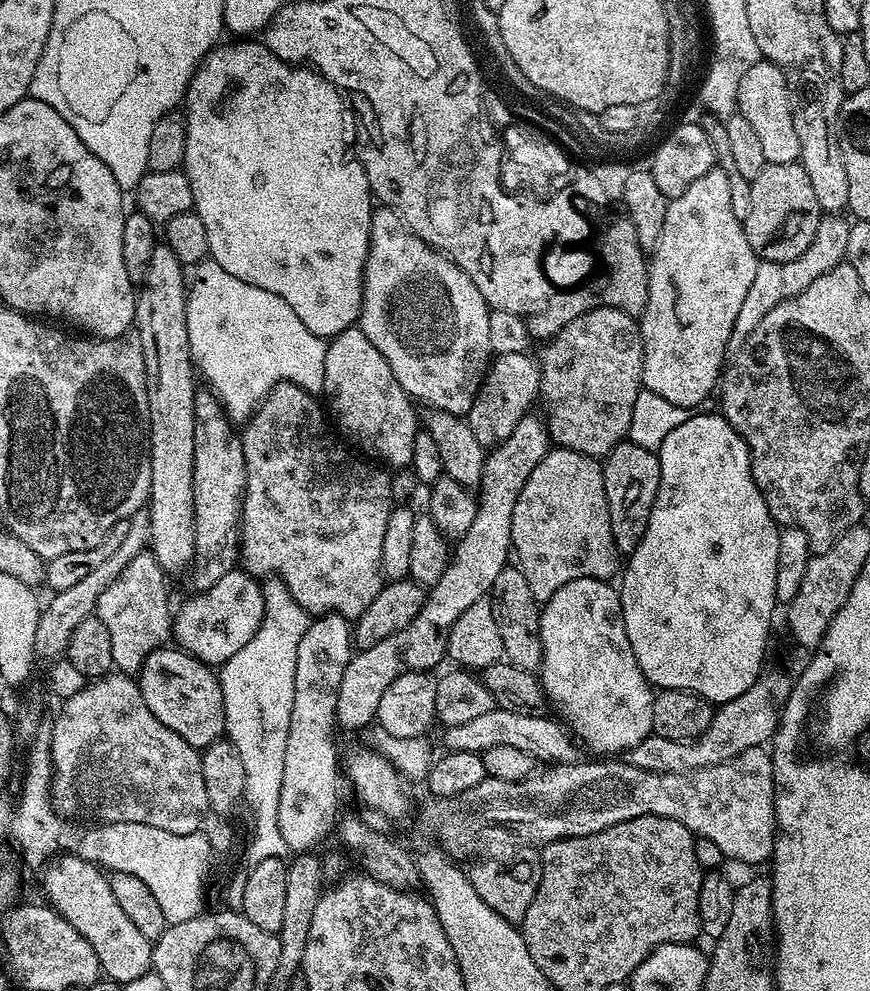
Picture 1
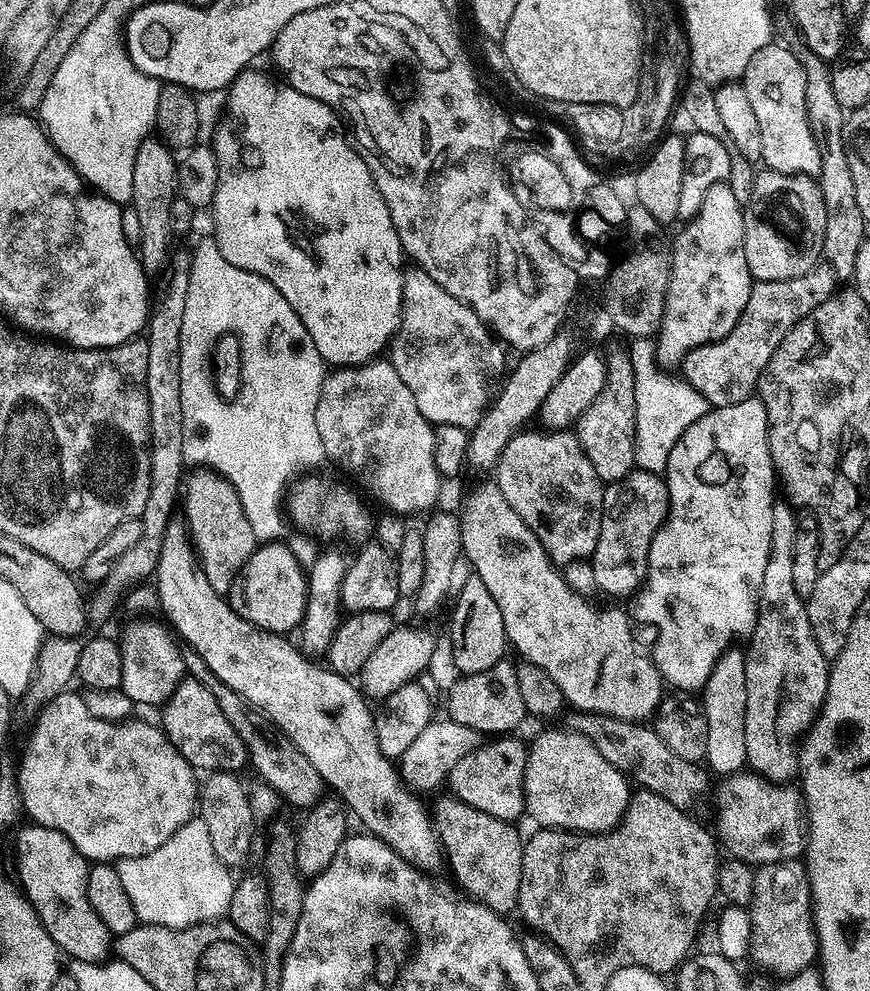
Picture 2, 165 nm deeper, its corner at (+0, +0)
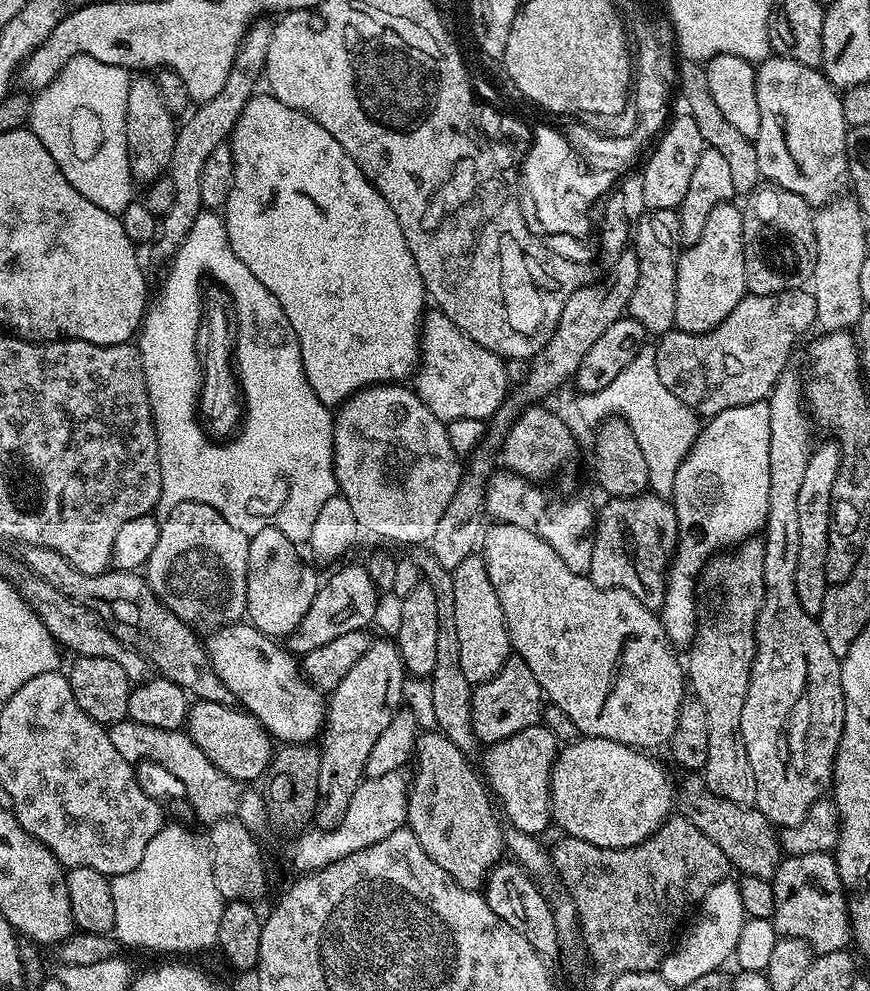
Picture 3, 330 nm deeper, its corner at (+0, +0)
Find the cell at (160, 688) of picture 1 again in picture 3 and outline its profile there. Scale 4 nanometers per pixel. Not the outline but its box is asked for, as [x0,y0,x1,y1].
[186,699,274,782]

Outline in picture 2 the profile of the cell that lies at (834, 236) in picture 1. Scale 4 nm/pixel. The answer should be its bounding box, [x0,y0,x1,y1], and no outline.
[682,262,837,408]

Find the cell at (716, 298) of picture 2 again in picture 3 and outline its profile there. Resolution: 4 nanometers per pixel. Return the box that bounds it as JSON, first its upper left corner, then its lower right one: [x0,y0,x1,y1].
[674,202,748,334]

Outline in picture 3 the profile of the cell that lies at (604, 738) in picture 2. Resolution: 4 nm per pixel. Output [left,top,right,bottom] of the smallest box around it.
[674,774,782,880]

